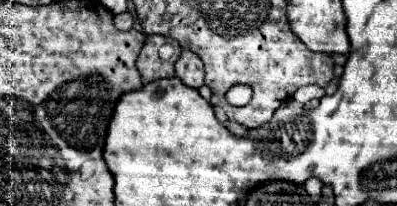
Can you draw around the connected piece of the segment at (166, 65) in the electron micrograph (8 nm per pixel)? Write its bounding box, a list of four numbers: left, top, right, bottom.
[136,34,182,82]

